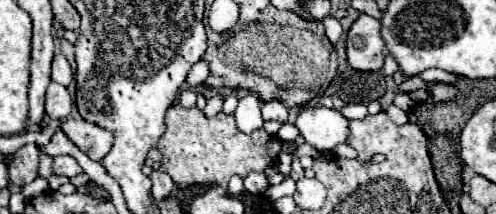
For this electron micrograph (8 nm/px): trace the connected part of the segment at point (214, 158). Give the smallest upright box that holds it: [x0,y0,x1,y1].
[157,104,281,190]

